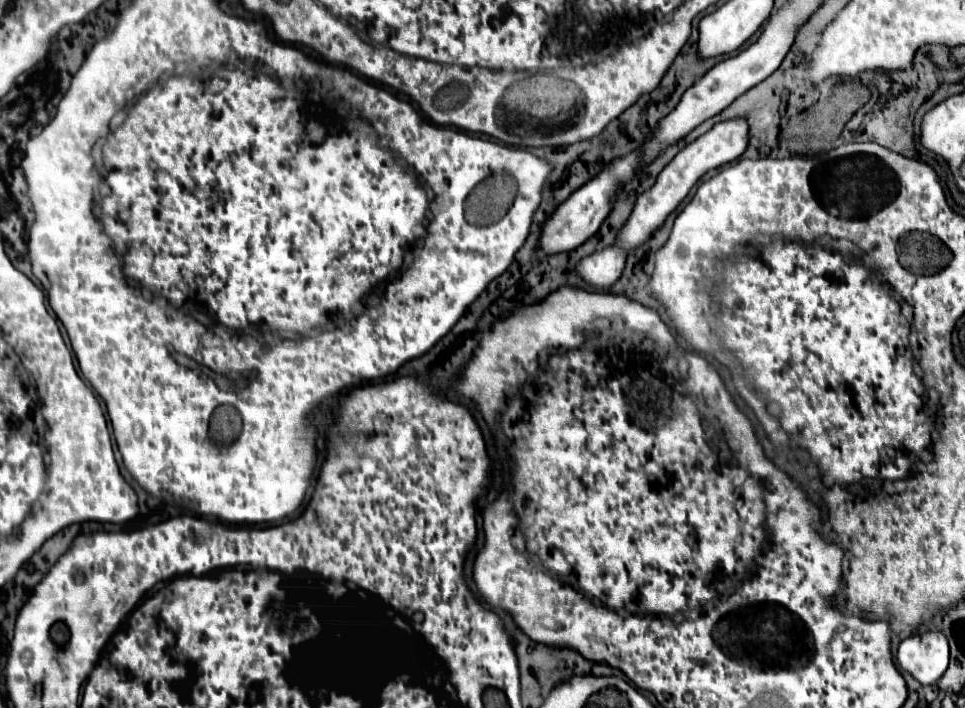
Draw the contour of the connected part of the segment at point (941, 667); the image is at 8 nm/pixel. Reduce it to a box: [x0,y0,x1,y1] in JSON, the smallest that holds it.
[898,628,948,684]

